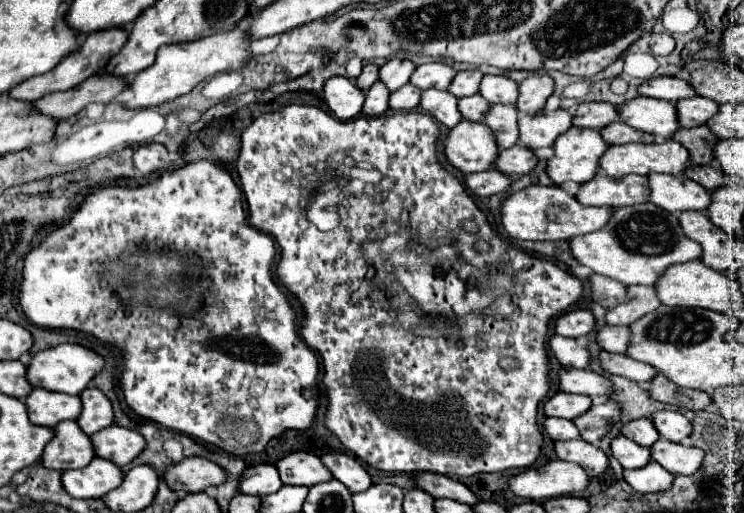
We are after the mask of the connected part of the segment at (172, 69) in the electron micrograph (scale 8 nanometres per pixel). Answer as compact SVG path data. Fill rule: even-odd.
M235 28L231 32L219 32L197 42L181 42L177 46L161 46L157 52L157 60L153 66L145 68L141 74L135 74L129 80L129 90L133 98L123 102L123 108L149 108L159 106L163 102L171 102L187 92L191 92L199 82L209 76L215 76L225 70L239 70L249 60L249 40L245 38L245 30Z

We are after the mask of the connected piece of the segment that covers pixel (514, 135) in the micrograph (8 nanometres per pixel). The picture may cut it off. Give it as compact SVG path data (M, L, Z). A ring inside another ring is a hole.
M493 104L485 116L485 124L493 130L499 148L511 148L519 140L517 108L513 104Z

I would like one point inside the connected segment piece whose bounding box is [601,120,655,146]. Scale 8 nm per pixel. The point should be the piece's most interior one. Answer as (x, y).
(618, 133)

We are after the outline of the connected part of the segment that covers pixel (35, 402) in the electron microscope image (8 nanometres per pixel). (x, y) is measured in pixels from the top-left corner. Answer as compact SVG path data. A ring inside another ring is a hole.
M35 388L27 400L29 420L39 426L53 428L61 420L77 420L81 414L81 398L71 394L53 394L51 390Z

